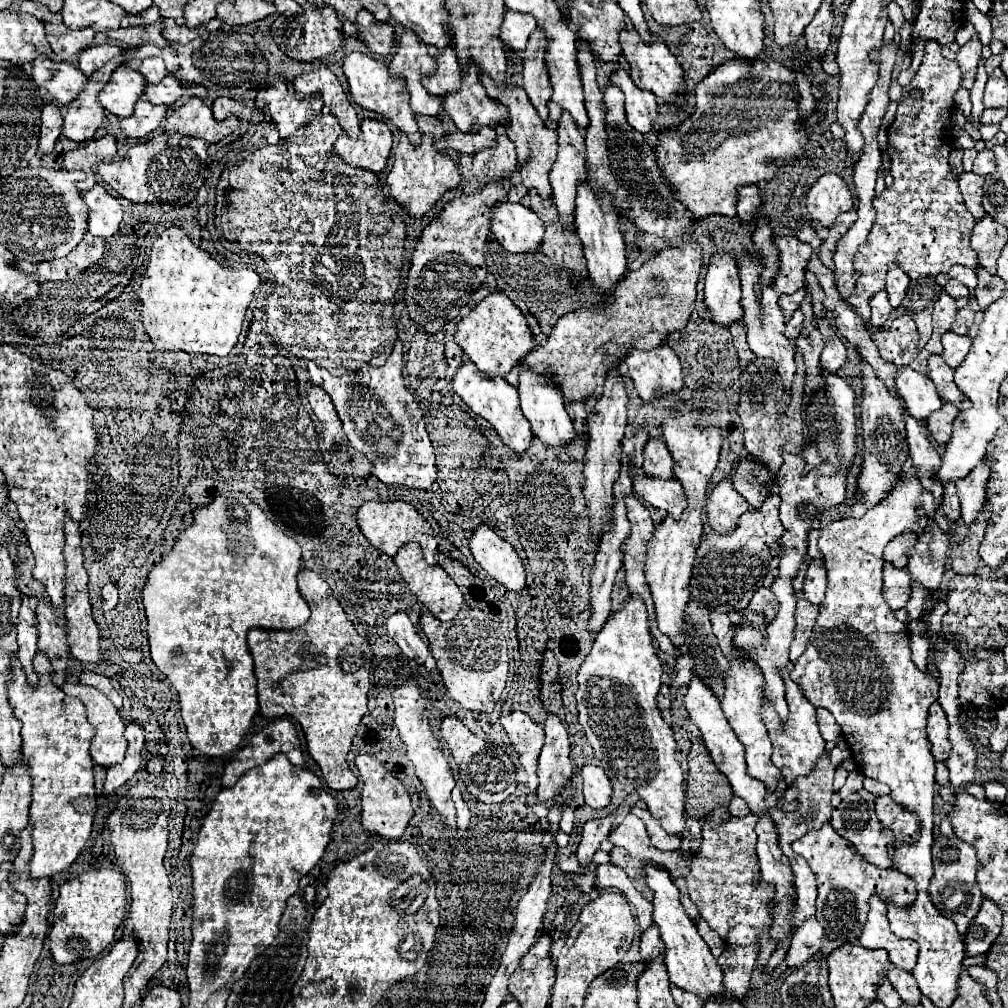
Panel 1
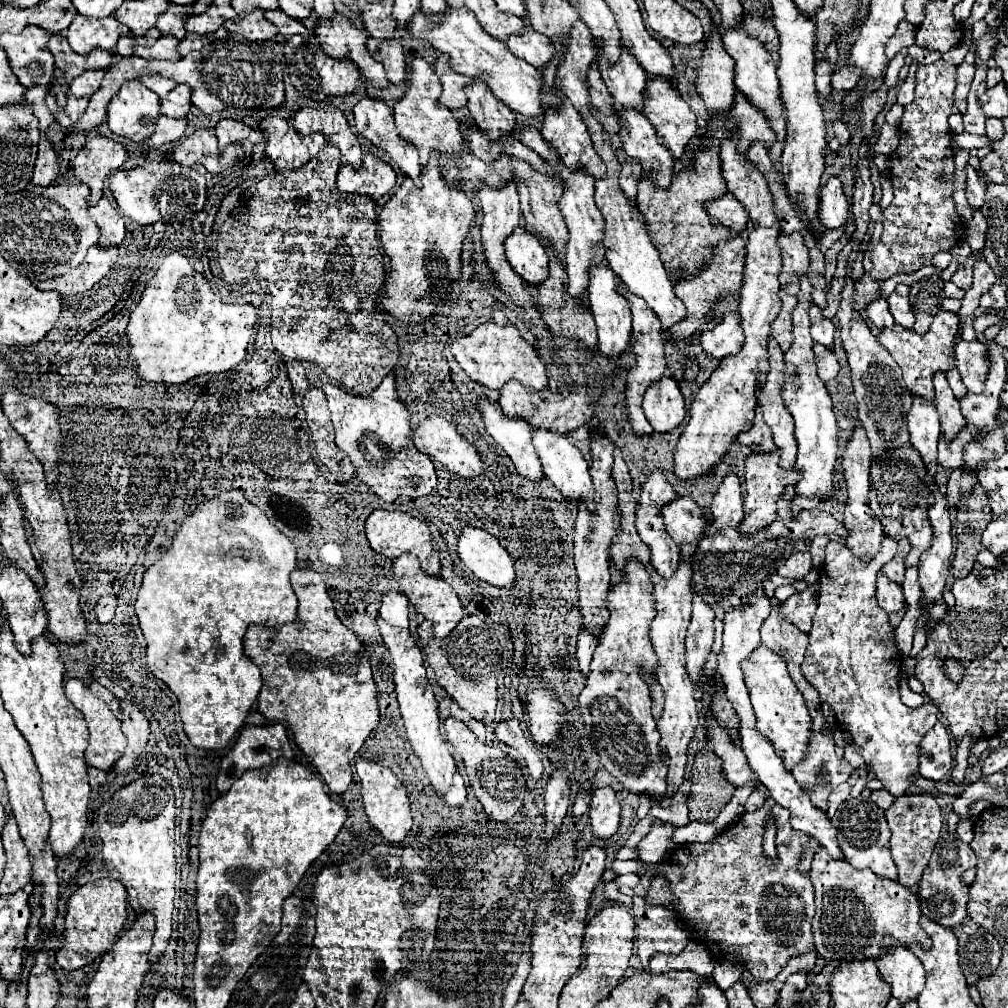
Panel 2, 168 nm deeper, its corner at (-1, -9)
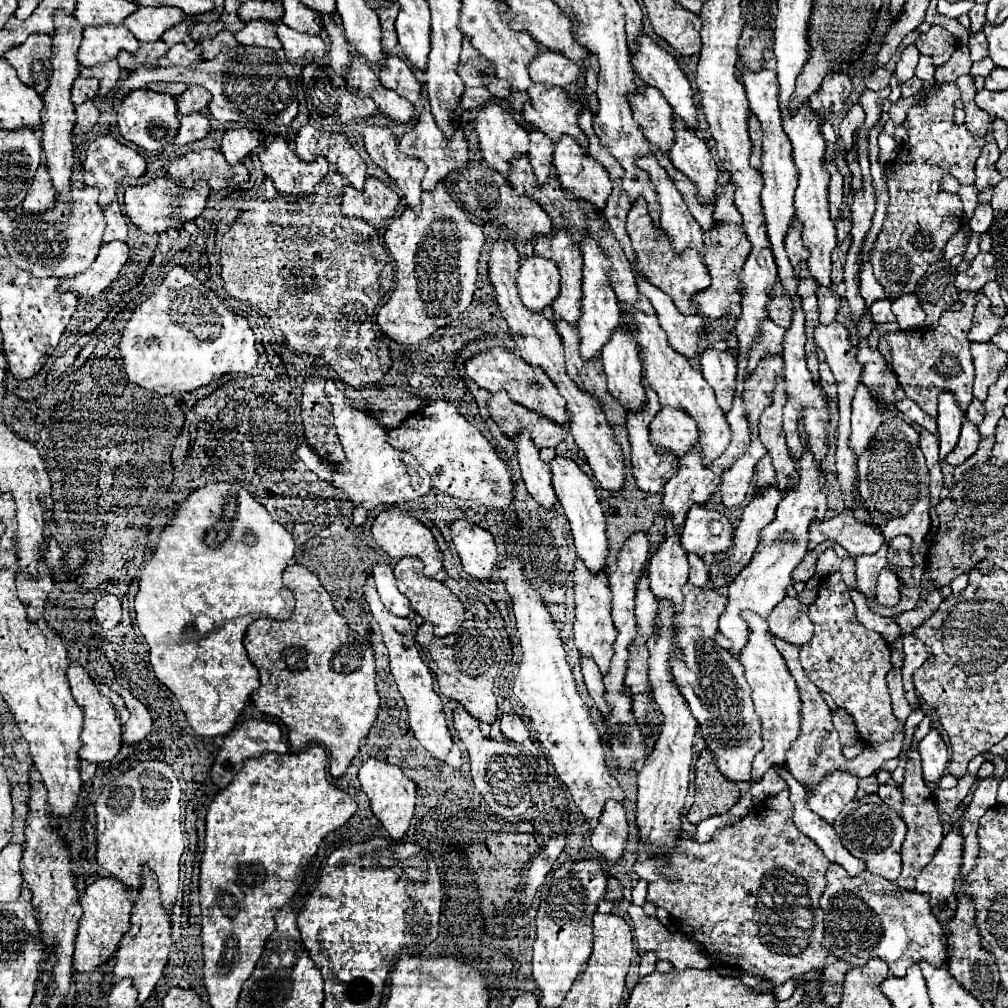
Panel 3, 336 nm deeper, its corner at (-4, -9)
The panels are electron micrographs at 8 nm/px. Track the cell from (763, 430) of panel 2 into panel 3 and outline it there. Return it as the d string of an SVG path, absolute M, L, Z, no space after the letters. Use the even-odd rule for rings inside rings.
M768 453L756 465L756 487L768 487L768 485L772 485L774 477L776 475L774 475L774 469L772 469L772 457Z

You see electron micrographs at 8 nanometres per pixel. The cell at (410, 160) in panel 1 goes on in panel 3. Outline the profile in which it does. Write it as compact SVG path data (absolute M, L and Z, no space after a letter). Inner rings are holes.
M442 182L436 185L433 192L424 191L421 200L420 213L410 207L404 207L404 211L394 217L394 223L390 223L384 233L384 243L396 263L396 287L386 305L380 309L376 323L380 325L382 333L402 345L418 343L430 337L438 327L450 325L454 319L458 319L458 315L470 305L478 273L478 257L484 245L482 227L468 217L468 211L464 207L452 201Z

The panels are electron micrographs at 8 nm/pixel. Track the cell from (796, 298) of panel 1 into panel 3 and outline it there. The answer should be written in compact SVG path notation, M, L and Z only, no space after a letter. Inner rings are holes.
M784 291L772 295L772 301L768 303L768 309L770 309L770 319L776 325L780 325L784 329L788 329L792 325L792 313L794 313L792 299Z

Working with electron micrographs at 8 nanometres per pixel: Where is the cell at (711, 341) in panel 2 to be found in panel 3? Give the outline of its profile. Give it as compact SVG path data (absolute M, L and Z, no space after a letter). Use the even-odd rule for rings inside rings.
M706 349L700 355L702 375L716 391L716 399L720 409L726 413L732 407L732 397L736 389L736 357L732 349Z

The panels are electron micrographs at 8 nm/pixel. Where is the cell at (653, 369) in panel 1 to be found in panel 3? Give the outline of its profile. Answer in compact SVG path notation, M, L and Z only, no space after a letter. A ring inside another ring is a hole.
M662 407L650 423L650 439L654 445L682 457L698 445L696 421L678 407Z

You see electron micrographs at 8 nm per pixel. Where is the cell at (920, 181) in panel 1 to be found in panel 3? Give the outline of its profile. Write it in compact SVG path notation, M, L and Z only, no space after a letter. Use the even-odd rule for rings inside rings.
M920 55L916 77L922 79L922 93L926 97L910 107L904 121L908 141L886 169L890 205L884 227L870 253L874 275L890 295L914 293L922 273L942 259L946 241L962 227L962 201L956 193L942 191L940 179L944 173L952 173L962 185L972 185L976 177L974 165L984 147L984 139L974 139L966 127L954 123L954 103L960 99L958 85L940 85L934 79L934 65L928 55Z

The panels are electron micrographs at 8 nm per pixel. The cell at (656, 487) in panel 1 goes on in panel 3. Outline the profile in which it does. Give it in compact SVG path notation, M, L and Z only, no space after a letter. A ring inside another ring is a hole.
M692 505L684 527L682 527L682 547L688 553L706 555L722 553L732 545L732 525L730 521L712 509L702 505Z

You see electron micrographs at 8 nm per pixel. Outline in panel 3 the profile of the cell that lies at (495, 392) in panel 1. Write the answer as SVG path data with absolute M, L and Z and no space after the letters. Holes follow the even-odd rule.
M518 433L516 437L512 437L512 441L516 445L516 457L518 457L520 473L522 473L522 479L526 483L528 493L542 507L552 509L556 503L556 493L552 489L548 463L544 463L538 455L540 449L532 443L530 433Z

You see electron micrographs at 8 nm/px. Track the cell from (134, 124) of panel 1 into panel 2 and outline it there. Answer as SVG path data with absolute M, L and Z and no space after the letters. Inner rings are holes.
M161 115L159 117L159 127L147 139L147 145L153 147L153 149L159 149L161 145L175 143L175 141L185 137L185 129L187 129L187 119L171 119L171 117Z

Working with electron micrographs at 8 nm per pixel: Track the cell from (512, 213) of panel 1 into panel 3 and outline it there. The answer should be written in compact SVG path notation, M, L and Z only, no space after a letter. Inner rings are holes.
M536 253L522 257L516 285L522 303L530 311L542 311L554 301L556 293L560 291L558 265L552 259L544 259Z

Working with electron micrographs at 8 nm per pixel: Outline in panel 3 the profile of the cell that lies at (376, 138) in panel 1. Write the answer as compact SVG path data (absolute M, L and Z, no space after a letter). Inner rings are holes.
M366 179L364 189L354 189L350 185L344 187L342 213L346 217L360 217L378 227L384 219L394 217L396 207L400 203L400 195L388 187L382 179Z

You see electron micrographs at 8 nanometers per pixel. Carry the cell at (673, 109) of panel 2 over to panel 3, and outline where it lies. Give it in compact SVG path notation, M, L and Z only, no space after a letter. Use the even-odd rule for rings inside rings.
M674 121L674 145L670 149L670 161L700 189L700 197L708 201L716 195L718 169L706 141L692 129L686 129L680 121Z

